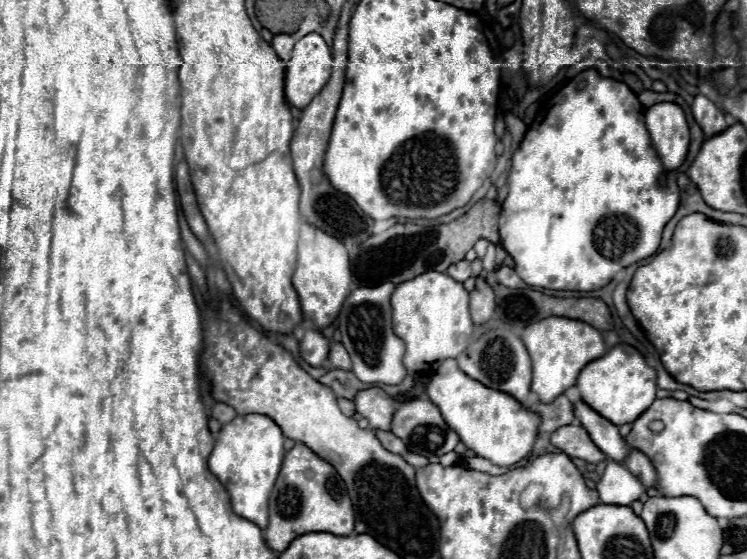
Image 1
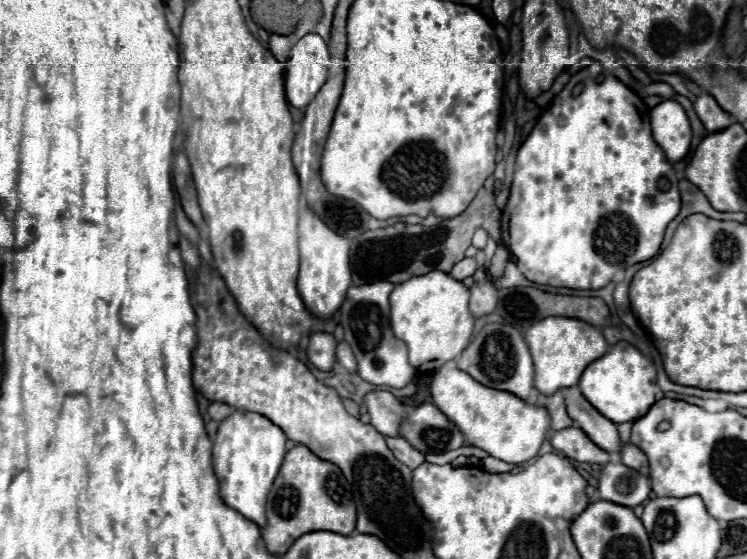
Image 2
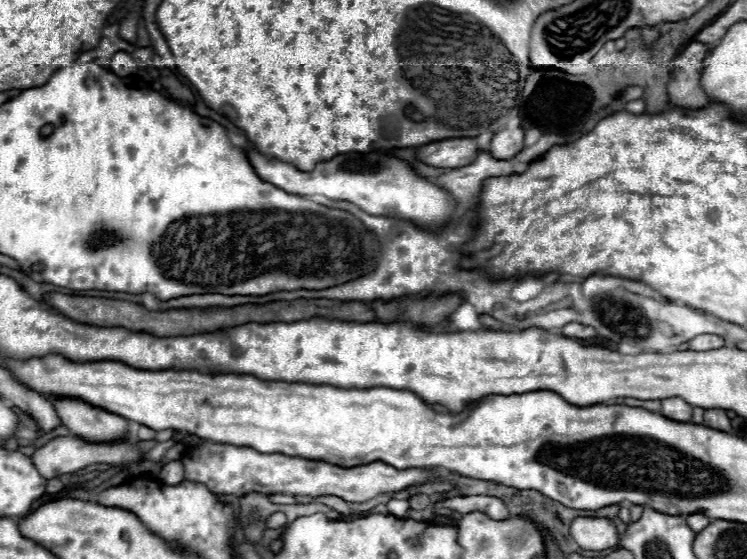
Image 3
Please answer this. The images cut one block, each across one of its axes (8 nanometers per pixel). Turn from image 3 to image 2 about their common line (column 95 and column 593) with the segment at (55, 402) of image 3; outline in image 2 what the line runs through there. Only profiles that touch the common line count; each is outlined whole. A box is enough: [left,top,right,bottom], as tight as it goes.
[564,386,620,452]

